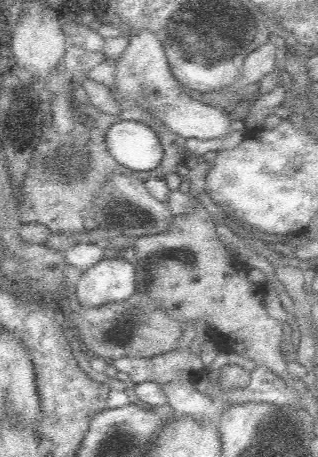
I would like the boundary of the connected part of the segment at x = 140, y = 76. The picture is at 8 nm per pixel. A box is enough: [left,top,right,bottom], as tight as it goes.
[116,31,232,141]

